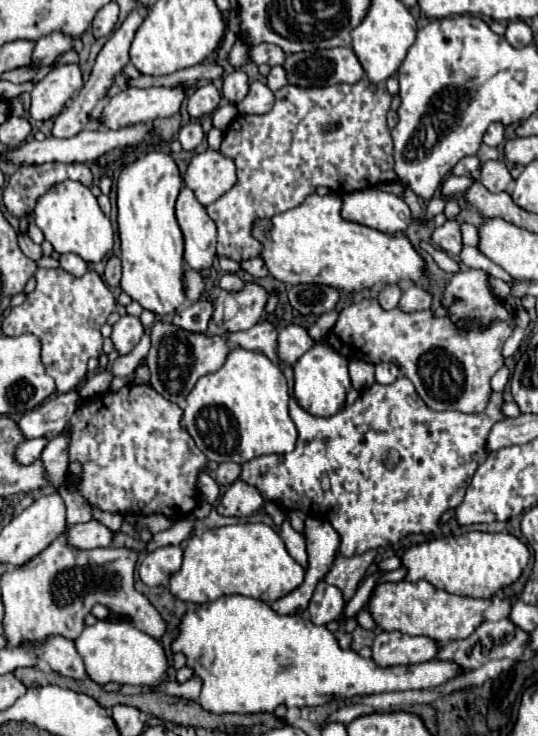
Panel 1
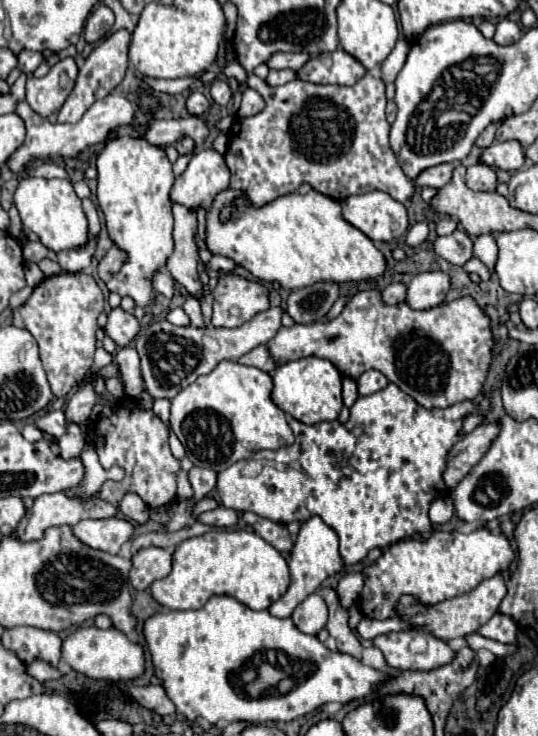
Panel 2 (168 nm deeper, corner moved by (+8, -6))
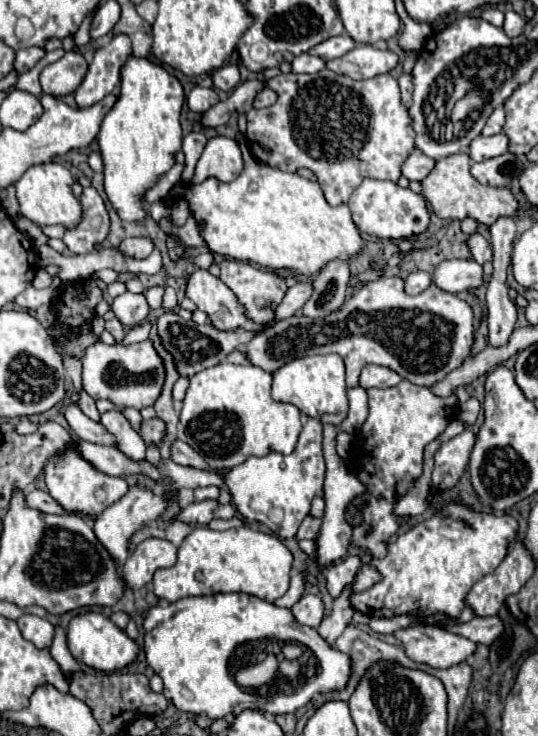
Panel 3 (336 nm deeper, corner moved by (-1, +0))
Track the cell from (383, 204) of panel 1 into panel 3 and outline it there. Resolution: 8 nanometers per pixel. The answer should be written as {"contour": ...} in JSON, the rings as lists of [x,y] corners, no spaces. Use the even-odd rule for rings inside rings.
{"contour":[[[363,180],[363,184],[351,194],[347,204],[351,208],[355,224],[359,224],[359,230],[377,238],[413,238],[425,232],[429,226],[429,212],[423,196],[415,194],[409,188],[391,184],[389,180]]]}

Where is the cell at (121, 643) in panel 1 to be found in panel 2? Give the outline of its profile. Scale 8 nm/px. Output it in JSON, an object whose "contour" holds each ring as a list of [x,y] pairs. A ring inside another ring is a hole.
{"contour":[[[80,626],[62,642],[62,660],[76,672],[96,678],[96,680],[134,680],[144,672],[144,650],[140,644],[134,644],[126,638],[124,632],[116,628],[96,628],[96,626]]]}

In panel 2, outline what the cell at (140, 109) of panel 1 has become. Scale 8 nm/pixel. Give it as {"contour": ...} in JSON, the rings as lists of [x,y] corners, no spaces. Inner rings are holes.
{"contour":[[[108,94],[104,100],[98,100],[94,102],[86,114],[76,122],[76,124],[52,124],[48,122],[46,118],[42,118],[40,114],[36,114],[26,102],[20,102],[18,108],[16,108],[16,114],[26,122],[26,140],[22,142],[22,146],[10,154],[10,158],[6,160],[6,166],[10,172],[18,174],[26,168],[26,164],[30,160],[46,160],[46,158],[52,158],[52,156],[62,156],[62,158],[74,158],[78,156],[80,152],[84,152],[88,146],[94,146],[94,144],[100,144],[104,140],[104,136],[122,126],[122,124],[128,124],[132,122],[134,114],[136,114],[136,106],[130,104],[124,96],[118,96],[118,94]]]}

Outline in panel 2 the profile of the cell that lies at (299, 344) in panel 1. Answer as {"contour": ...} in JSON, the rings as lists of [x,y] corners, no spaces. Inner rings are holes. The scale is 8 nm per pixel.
{"contour":[[[258,346],[258,348],[250,350],[248,354],[240,356],[238,362],[240,362],[240,364],[246,364],[246,366],[260,368],[260,370],[264,370],[264,372],[272,372],[272,370],[276,368],[274,362],[272,362],[270,356],[268,356],[268,348],[266,348],[266,346]]]}

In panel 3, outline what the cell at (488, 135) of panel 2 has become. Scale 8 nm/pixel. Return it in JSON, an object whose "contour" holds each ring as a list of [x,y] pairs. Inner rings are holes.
{"contour":[[[497,108],[497,110],[489,116],[489,120],[487,120],[487,124],[485,124],[485,128],[483,128],[483,136],[499,134],[499,132],[503,130],[503,124],[505,124],[505,112],[503,112],[503,108]]]}

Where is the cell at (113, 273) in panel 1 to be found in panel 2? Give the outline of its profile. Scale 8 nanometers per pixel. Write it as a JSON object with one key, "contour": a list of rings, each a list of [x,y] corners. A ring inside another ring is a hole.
{"contour":[[[112,246],[112,248],[106,252],[106,256],[100,260],[100,266],[98,266],[98,276],[106,282],[110,274],[120,272],[120,268],[122,268],[124,260],[126,260],[124,250],[118,250],[118,246]]]}

